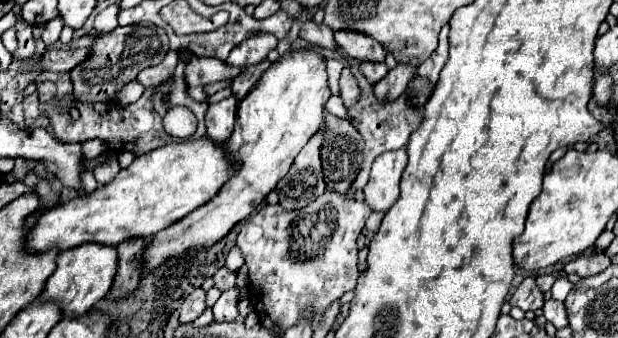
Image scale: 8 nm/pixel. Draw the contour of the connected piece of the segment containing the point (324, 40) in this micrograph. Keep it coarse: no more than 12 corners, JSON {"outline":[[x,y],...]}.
{"outline":[[307,20],[299,36],[313,46],[337,48],[325,24]]}

